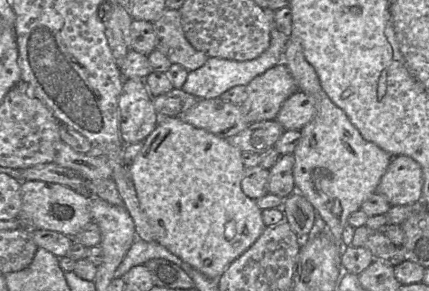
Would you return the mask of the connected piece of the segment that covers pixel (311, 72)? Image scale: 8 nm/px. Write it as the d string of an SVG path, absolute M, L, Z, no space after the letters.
M289 36L284 50L284 60L298 90L313 99L316 108L314 118L301 130L301 139L292 153L295 159L293 176L296 190L303 195L326 222L326 230L340 247L343 246L342 232L351 213L360 209L363 201L376 191L377 185L388 168L392 155L375 143L363 138L359 130L351 123L346 113L336 106L322 89L318 75L313 66L306 60L299 38Z

